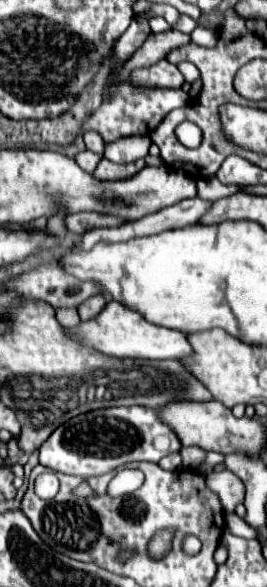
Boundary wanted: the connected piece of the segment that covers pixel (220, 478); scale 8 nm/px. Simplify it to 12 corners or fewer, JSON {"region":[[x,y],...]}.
{"region":[[231,471],[209,473],[207,485],[219,495],[225,513],[245,497],[243,481]]}

